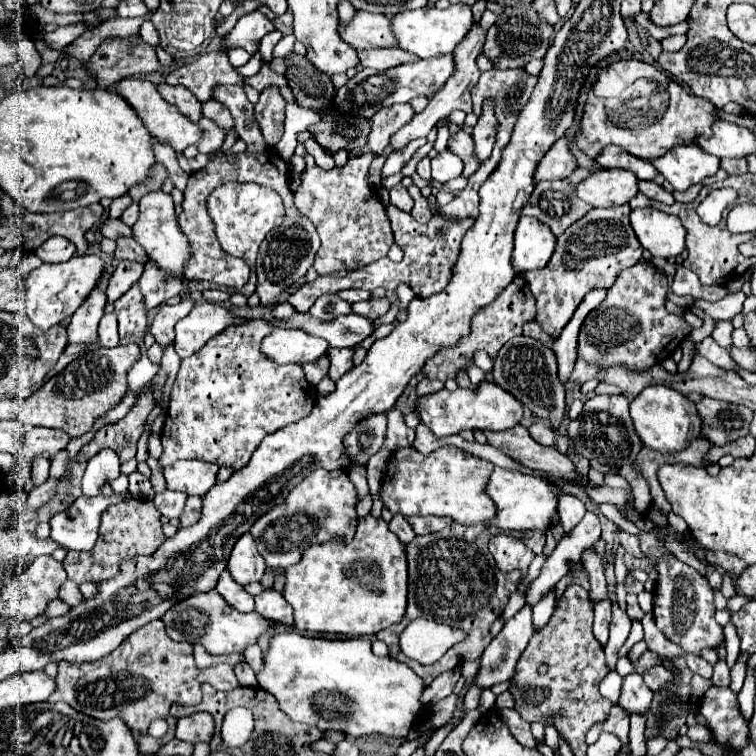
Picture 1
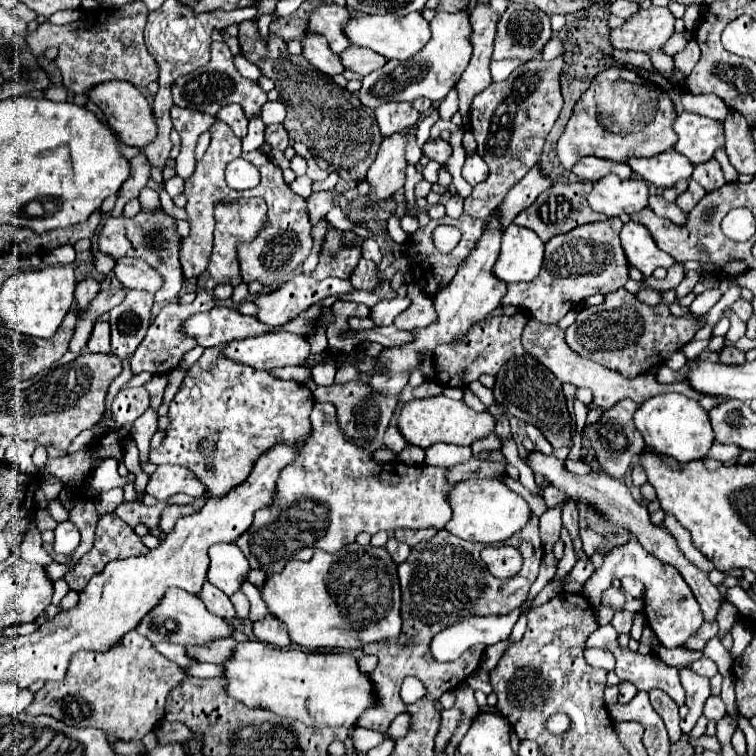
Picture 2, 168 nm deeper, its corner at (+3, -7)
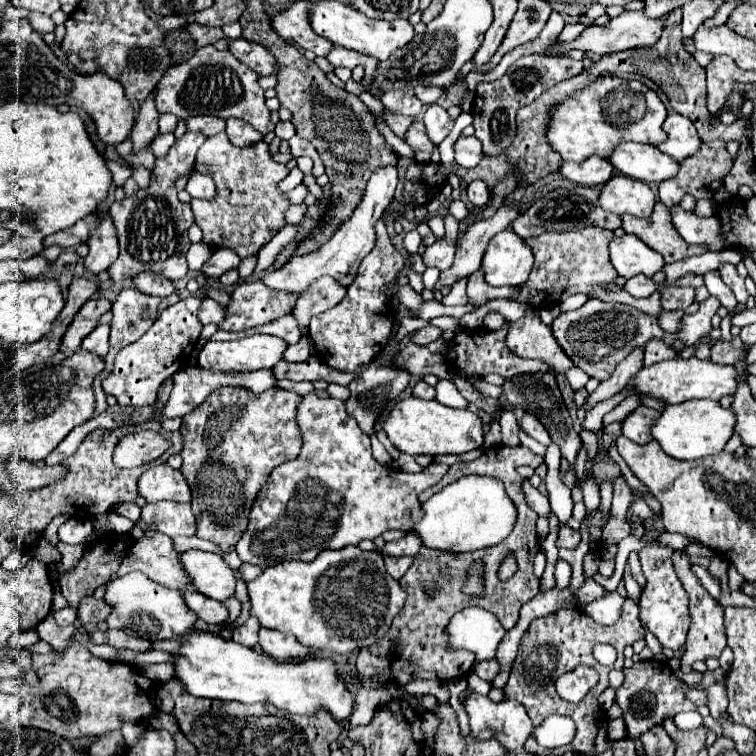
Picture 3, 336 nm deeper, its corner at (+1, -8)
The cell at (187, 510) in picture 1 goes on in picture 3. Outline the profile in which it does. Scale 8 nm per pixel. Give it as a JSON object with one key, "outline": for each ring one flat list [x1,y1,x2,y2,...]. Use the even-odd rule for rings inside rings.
{"outline":[[158,501,158,503,146,503,142,507,140,519,154,527,156,531,162,531,168,537,186,535,192,537,196,533,196,519,190,509,190,503,176,503,176,501]]}

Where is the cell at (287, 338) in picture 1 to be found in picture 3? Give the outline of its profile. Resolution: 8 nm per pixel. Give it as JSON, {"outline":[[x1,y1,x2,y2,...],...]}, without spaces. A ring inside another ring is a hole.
{"outline":[[250,335,228,343,208,341,198,355,198,365,210,371,270,369,282,361,284,349,286,343,274,335]]}

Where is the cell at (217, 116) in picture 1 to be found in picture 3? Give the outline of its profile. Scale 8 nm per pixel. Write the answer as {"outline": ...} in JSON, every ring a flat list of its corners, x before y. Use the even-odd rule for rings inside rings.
{"outline":[[226,133,206,139,198,149,196,163,200,173,210,173,214,177,218,193,214,201,190,201,196,225,204,233,204,241,212,247,230,247,240,257,256,255,260,247,274,237,272,229,284,225,284,211,290,203,282,197,276,183,280,183,290,169,284,163,270,159,268,145,264,141,240,149,228,141]]}

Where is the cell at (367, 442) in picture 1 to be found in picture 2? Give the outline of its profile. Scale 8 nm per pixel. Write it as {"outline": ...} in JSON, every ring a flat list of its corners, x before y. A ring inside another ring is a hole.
{"outline":[[362,378,348,382,348,384,332,384,332,386,318,386,313,391,315,402,331,402,338,410,338,428,352,440,354,444,368,448,368,450,378,450,384,446,382,436,390,424,390,418,394,414,394,408,398,404,398,396,374,396,370,394,370,388,362,384]]}

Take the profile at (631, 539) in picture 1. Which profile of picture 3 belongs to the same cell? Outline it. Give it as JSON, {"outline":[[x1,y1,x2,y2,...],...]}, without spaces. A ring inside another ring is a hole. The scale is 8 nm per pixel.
{"outline":[[560,523,558,525,558,541,556,541,556,545,566,547,566,549,574,549,578,543,580,543,580,533,576,533,570,527]]}

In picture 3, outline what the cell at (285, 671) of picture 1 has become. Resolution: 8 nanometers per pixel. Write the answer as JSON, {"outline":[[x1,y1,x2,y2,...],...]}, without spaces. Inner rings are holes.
{"outline":[[210,631,180,639,180,647,172,655,174,659,170,663,174,665,174,677,180,679,184,691,194,697,240,701,246,705,268,701,290,713,316,713,318,709,326,709,334,719,346,719,352,713,352,695,336,675,336,665,330,659,280,663,240,643,224,641]]}

